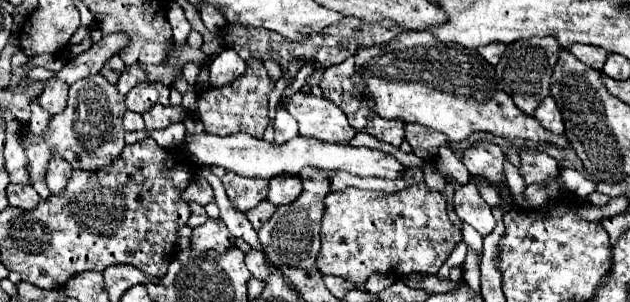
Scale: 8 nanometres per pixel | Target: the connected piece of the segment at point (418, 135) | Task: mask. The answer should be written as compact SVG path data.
M406 124L406 140L412 146L412 152L420 158L436 158L436 150L440 144L448 144L442 132L434 132L422 124Z

